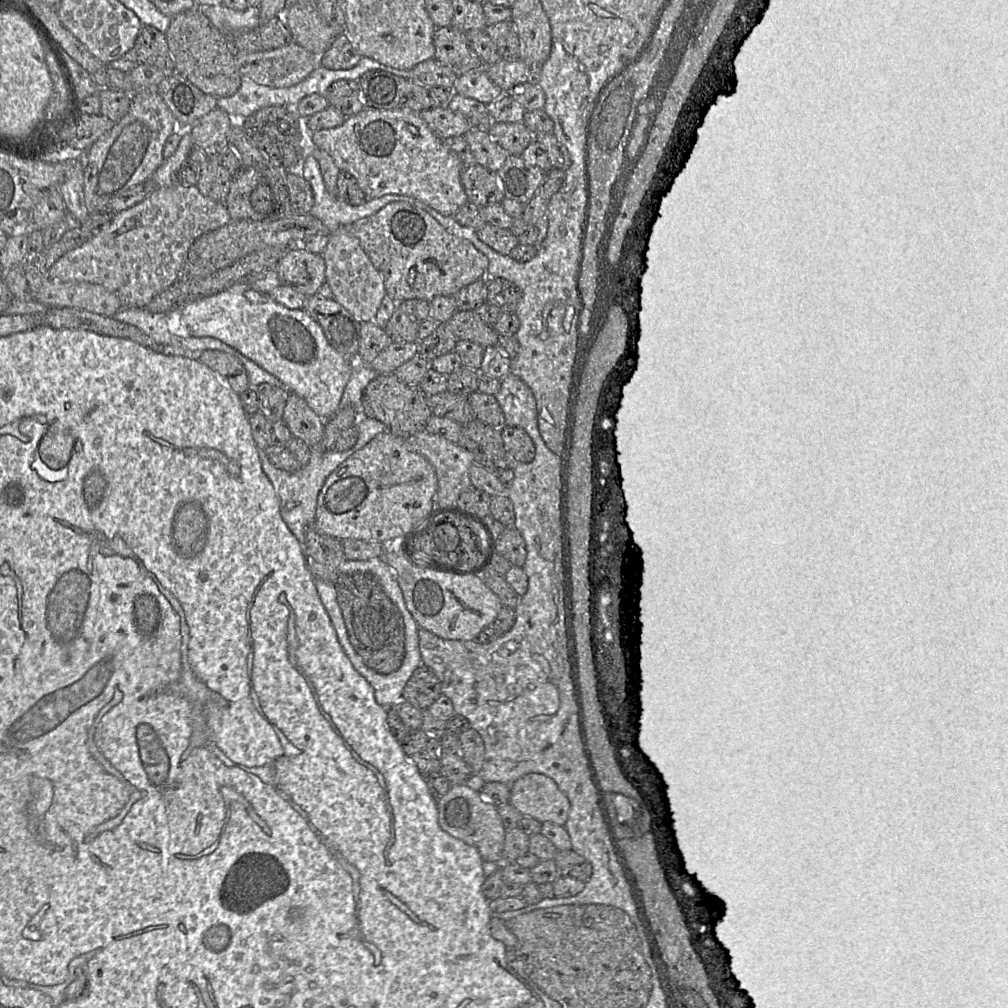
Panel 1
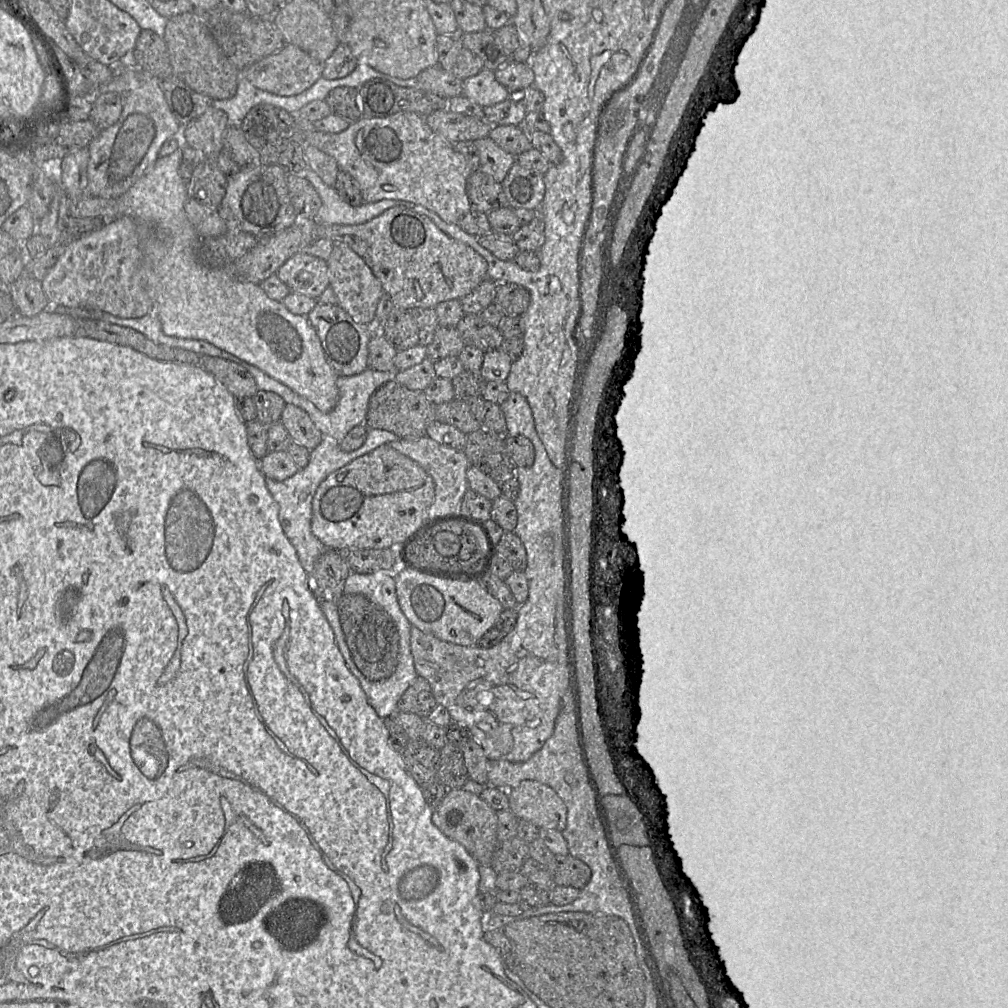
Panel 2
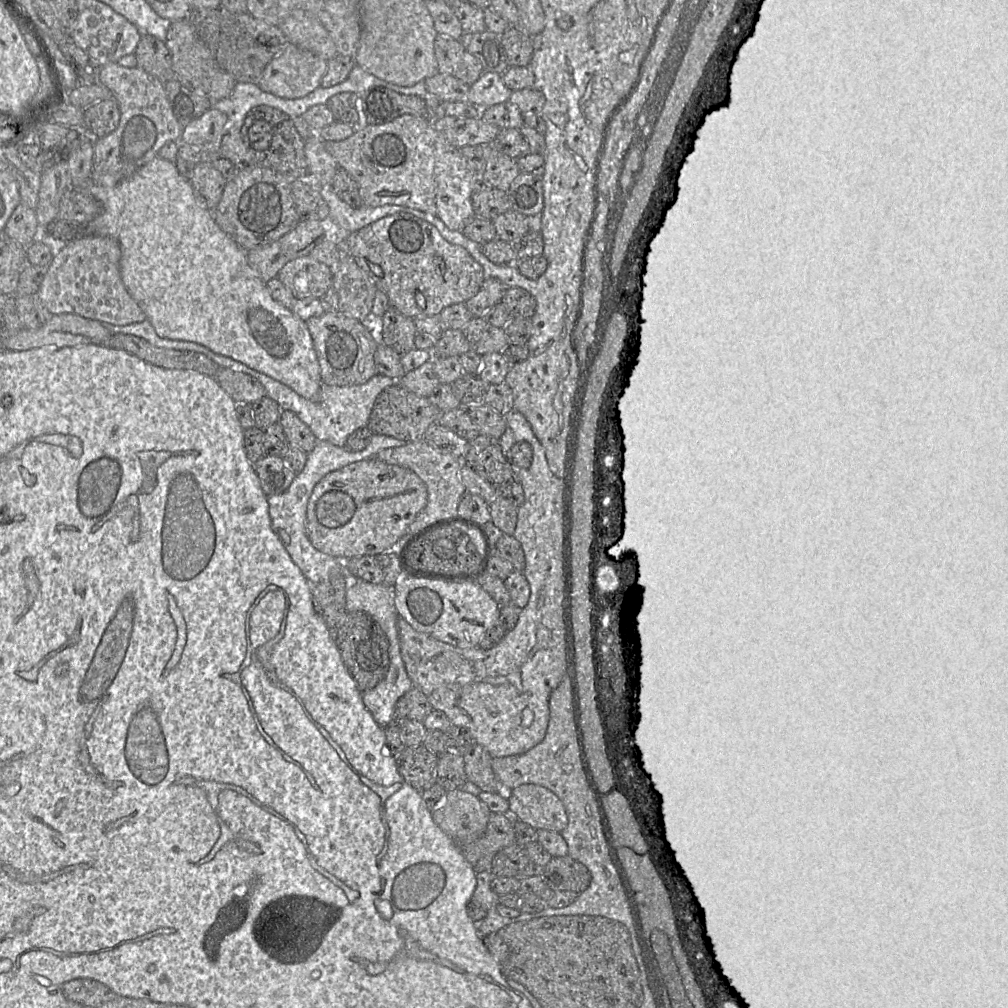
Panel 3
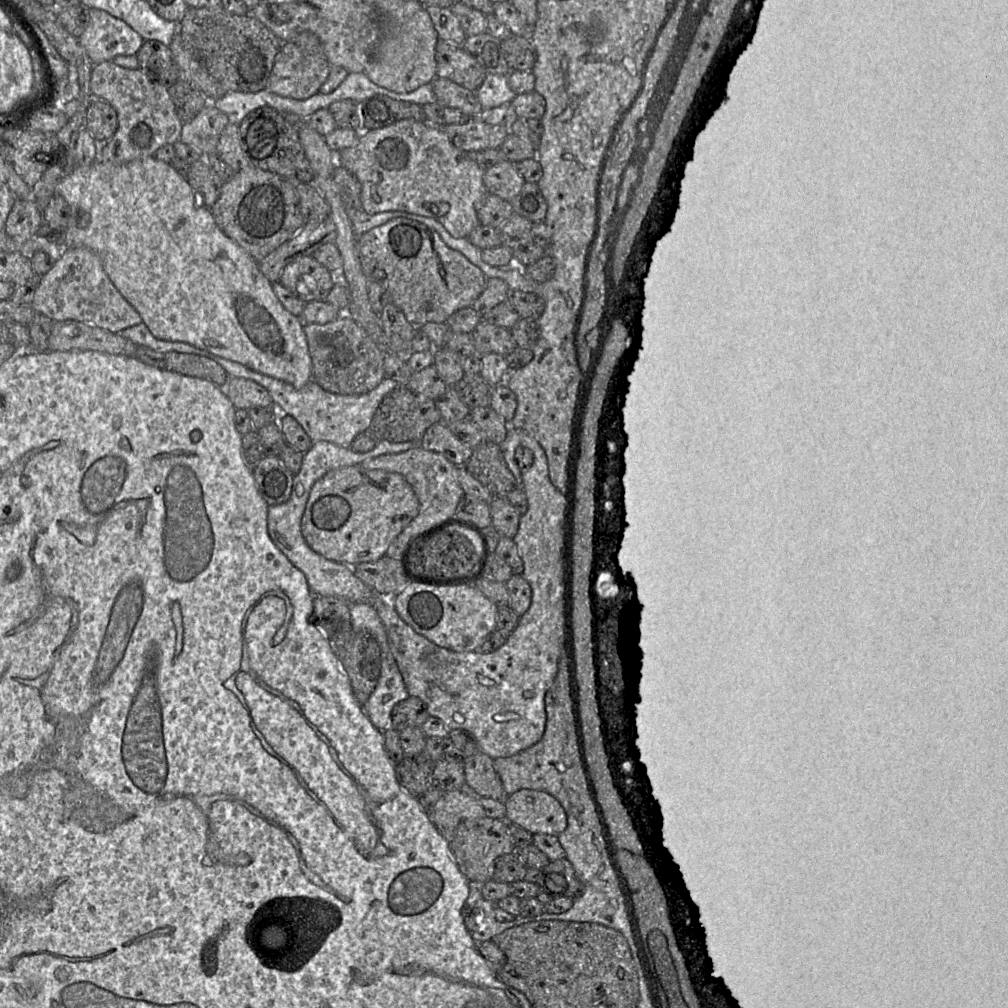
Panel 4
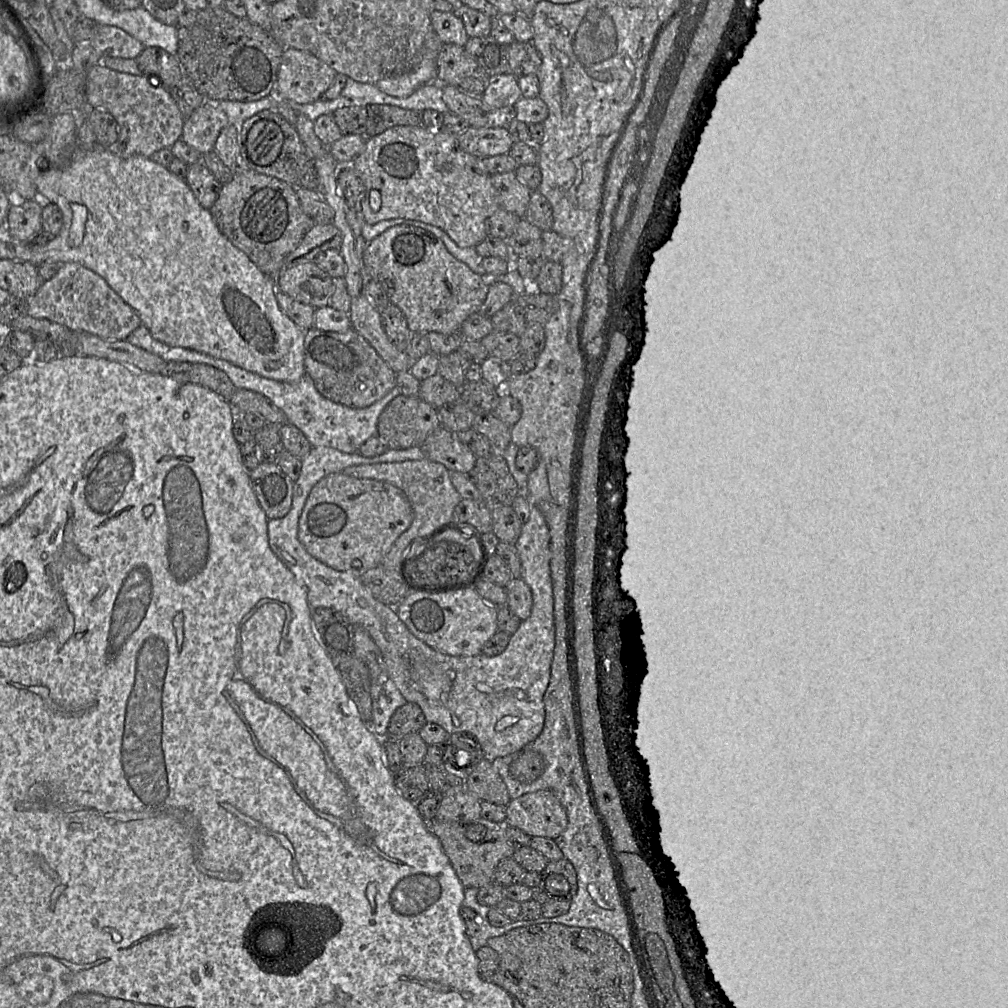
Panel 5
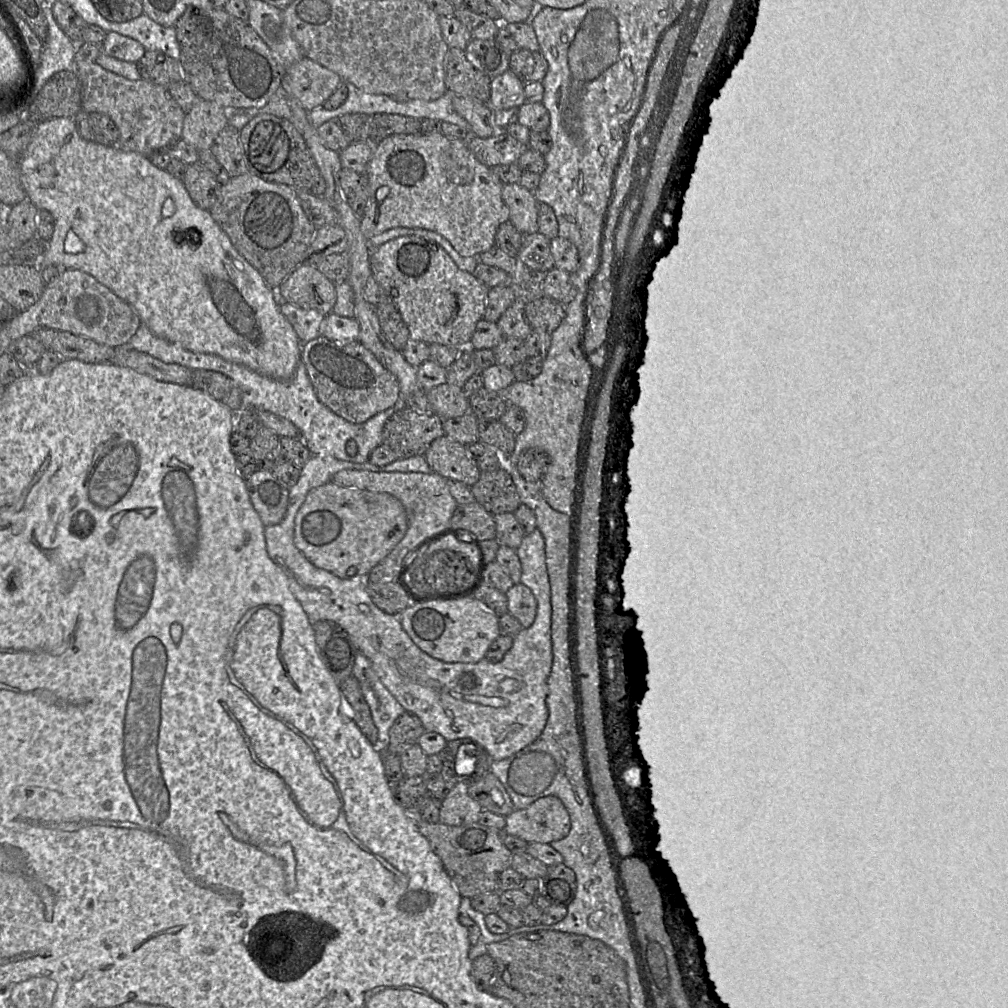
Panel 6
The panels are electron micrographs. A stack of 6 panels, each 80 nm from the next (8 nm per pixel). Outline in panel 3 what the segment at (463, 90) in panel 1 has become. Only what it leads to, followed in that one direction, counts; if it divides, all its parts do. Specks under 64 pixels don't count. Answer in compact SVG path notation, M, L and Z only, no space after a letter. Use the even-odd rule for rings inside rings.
M484 72L469 87L469 103L485 109L509 101L512 91L504 84L502 74Z

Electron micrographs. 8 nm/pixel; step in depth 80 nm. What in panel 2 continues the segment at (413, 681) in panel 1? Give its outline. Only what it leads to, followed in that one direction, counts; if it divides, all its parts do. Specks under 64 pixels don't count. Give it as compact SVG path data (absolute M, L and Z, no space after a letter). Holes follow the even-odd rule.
M417 676L397 703L397 712L413 713L426 717L436 705L429 683Z

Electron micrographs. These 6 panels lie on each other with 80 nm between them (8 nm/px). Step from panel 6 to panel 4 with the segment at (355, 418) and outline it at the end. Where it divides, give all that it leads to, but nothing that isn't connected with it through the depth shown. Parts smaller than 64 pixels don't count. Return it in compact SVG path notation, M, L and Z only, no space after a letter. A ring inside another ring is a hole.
M342 314L327 324L304 324L312 361L312 381L327 392L361 395L375 389L385 378L382 347L354 320Z

